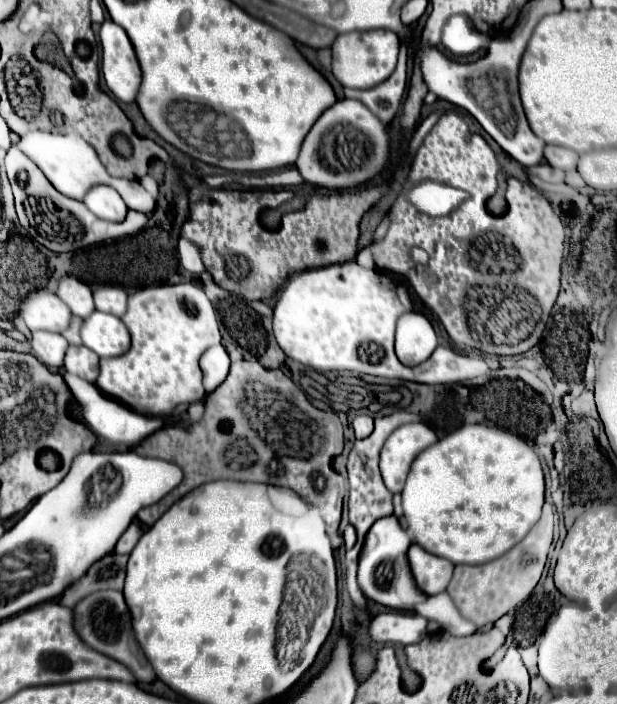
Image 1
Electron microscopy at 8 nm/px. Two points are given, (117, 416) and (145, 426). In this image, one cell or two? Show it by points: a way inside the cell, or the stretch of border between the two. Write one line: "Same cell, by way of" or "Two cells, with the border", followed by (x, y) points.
Same cell, by way of (135, 424)

